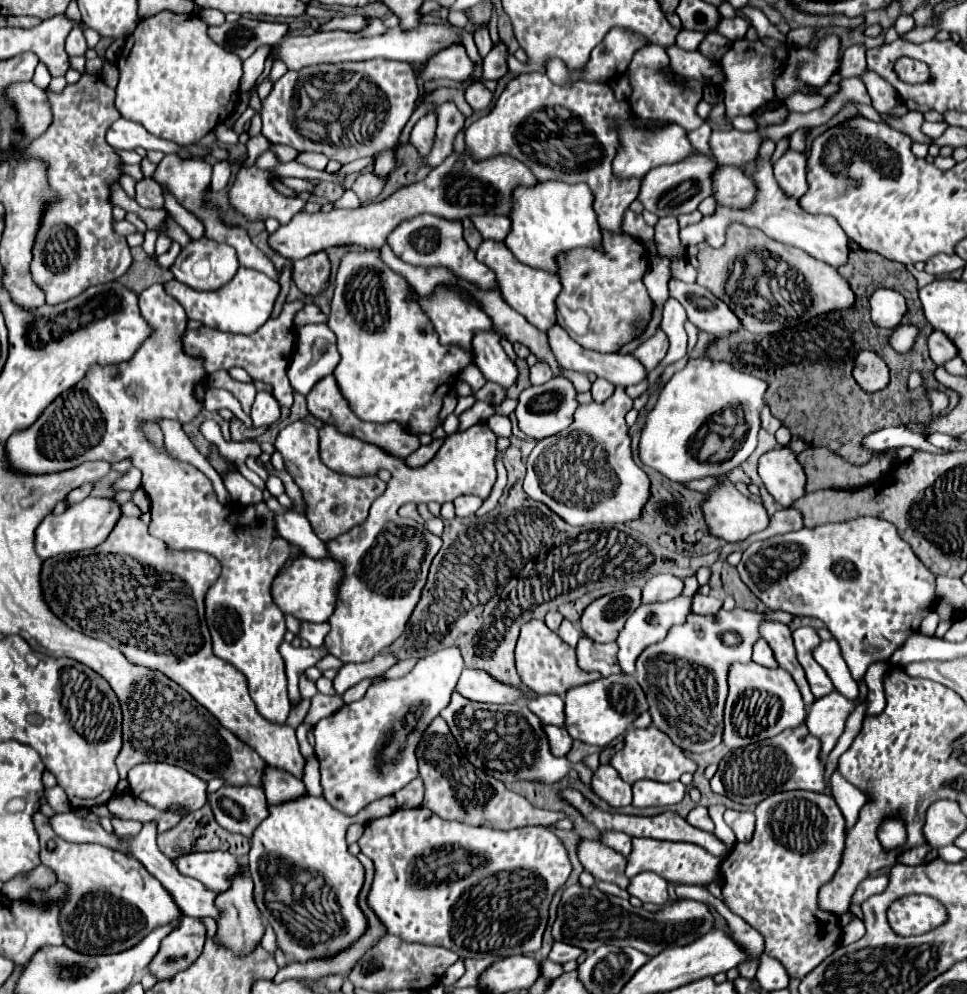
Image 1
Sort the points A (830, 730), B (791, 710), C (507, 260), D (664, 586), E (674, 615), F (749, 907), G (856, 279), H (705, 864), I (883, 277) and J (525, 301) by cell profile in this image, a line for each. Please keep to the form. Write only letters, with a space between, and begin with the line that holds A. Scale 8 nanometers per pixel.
A
B
C J
D
E
F
G I
H

